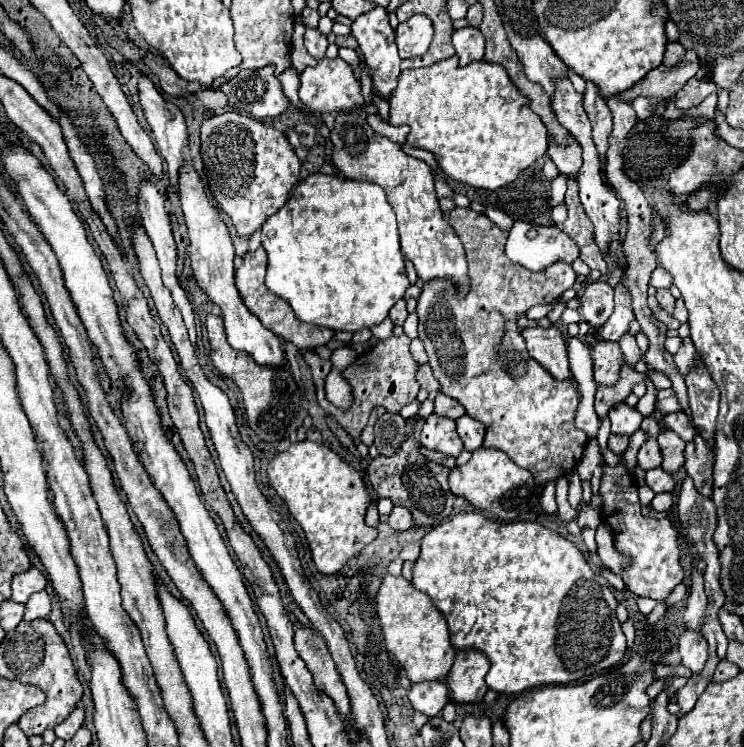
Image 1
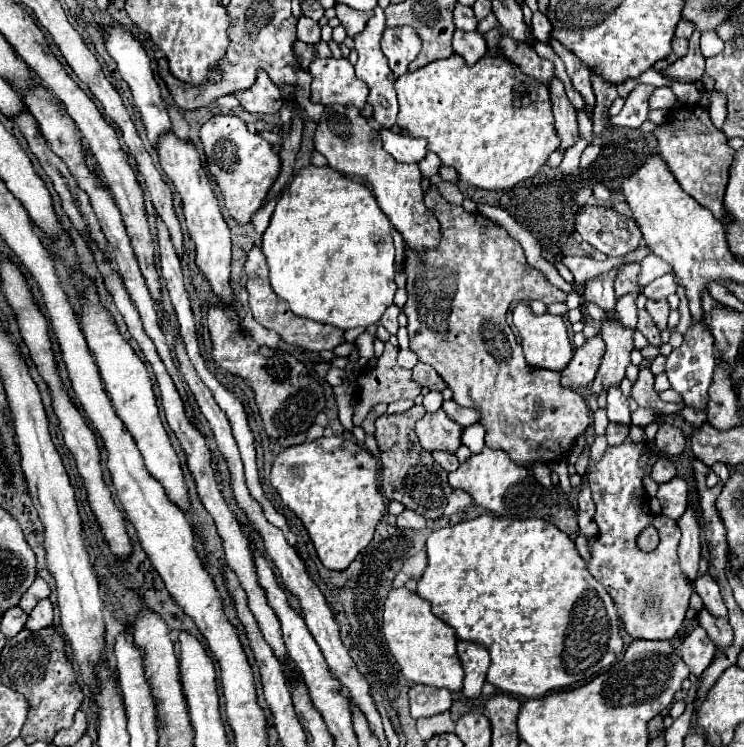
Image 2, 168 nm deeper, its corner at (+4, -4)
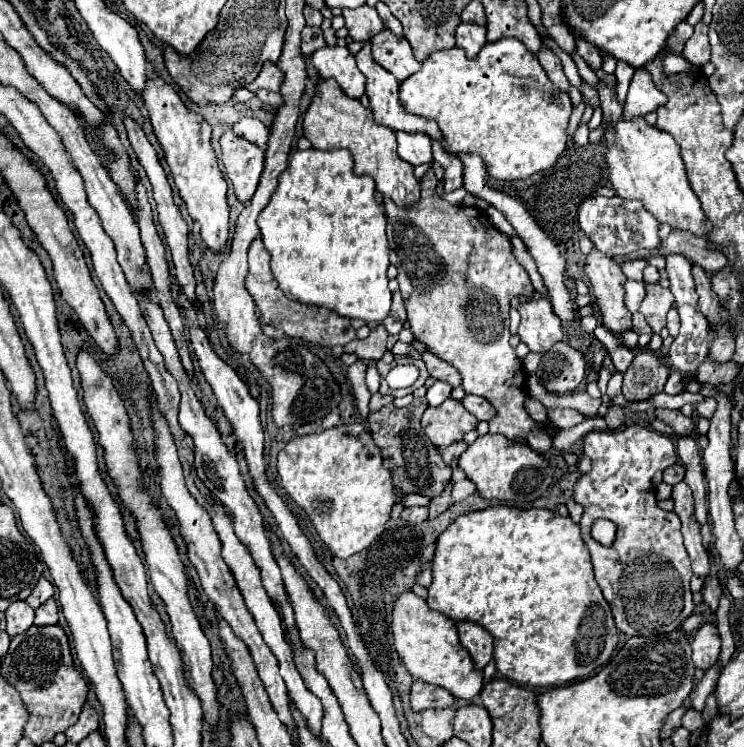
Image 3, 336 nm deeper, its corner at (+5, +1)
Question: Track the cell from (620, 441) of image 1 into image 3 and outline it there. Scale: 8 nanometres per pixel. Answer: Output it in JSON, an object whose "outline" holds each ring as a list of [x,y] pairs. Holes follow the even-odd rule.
{"outline":[[[609,404],[609,410],[607,410],[607,414],[605,414],[607,426],[609,426],[611,430],[617,430],[617,428],[621,428],[623,420],[625,420],[623,408],[621,408],[621,406],[615,406],[615,404]]]}

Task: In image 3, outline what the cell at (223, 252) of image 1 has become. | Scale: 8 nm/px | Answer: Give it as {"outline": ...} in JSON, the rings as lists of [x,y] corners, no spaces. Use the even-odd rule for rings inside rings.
{"outline":[[[157,74],[149,78],[145,90],[141,92],[145,108],[149,110],[149,118],[155,130],[157,140],[165,150],[165,160],[171,168],[175,186],[193,220],[201,224],[201,236],[205,244],[219,252],[229,234],[229,204],[227,204],[227,182],[221,176],[215,150],[211,146],[211,126],[203,120],[203,116],[191,112],[173,86],[163,82]]]}

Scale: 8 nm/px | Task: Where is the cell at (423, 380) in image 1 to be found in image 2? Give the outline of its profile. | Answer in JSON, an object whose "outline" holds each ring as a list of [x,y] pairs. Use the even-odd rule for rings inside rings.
{"outline":[[[416,363],[414,365],[412,377],[414,377],[414,381],[420,387],[428,387],[430,391],[442,391],[446,387],[444,381],[442,381],[442,377],[430,365],[424,365],[424,363]]]}

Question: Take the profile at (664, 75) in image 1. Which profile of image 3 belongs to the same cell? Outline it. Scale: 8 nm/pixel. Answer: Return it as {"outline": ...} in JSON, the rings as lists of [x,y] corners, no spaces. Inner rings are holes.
{"outline":[[[703,22],[695,26],[695,34],[687,40],[683,56],[695,66],[705,66],[709,62],[711,48],[709,48],[709,38],[707,38],[707,26]]]}

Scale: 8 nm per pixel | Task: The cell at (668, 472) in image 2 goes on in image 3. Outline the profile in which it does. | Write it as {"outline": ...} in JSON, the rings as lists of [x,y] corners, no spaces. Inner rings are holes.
{"outline":[[[675,464],[675,466],[671,466],[671,468],[667,468],[665,472],[663,472],[663,482],[665,484],[679,484],[681,480],[683,480],[683,476],[685,476],[685,472],[683,472],[683,468],[685,466],[681,466],[681,464]]]}

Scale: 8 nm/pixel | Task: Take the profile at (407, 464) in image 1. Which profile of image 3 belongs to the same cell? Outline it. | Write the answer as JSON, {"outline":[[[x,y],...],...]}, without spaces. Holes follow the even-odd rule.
{"outline":[[[415,398],[405,408],[395,408],[393,404],[383,406],[377,412],[369,412],[369,428],[375,438],[375,444],[381,446],[383,462],[393,472],[393,486],[403,492],[419,492],[429,498],[439,496],[451,480],[451,468],[443,462],[439,450],[425,438],[421,430],[421,414],[427,410],[427,398]]]}

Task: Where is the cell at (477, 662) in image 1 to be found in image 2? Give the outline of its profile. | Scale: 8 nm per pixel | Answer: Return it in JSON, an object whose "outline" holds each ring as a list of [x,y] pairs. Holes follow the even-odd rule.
{"outline":[[[458,641],[456,643],[460,663],[464,667],[464,685],[462,685],[462,695],[468,699],[478,699],[480,689],[486,681],[486,671],[490,665],[490,655],[484,647],[476,643],[466,643]]]}

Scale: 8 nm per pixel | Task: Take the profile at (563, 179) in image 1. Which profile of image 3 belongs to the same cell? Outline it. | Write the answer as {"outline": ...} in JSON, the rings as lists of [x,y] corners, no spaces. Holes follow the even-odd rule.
{"outline":[[[617,62],[615,76],[617,76],[617,98],[619,98],[619,102],[625,100],[625,94],[627,94],[627,88],[629,88],[633,72],[635,72],[635,68],[629,66],[627,62]]]}

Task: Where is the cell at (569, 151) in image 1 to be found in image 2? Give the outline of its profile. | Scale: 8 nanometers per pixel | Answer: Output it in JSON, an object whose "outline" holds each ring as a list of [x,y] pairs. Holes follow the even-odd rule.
{"outline":[[[558,79],[552,81],[550,95],[552,95],[552,111],[554,111],[554,129],[556,129],[558,137],[560,137],[558,151],[564,153],[580,137],[578,121],[576,121],[574,107],[572,107],[572,103],[568,101],[568,97],[564,93],[564,85]]]}

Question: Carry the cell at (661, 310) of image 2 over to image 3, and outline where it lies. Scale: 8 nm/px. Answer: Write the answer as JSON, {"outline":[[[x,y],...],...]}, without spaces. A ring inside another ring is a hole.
{"outline":[[[645,284],[645,300],[641,302],[639,312],[643,312],[647,324],[653,332],[661,332],[665,328],[665,316],[673,306],[673,294],[669,288],[659,284]]]}

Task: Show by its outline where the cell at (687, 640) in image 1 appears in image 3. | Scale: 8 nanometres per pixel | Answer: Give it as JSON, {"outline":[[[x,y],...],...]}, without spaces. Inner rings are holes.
{"outline":[[[705,622],[705,626],[701,626],[695,632],[691,648],[693,648],[695,666],[701,668],[701,670],[711,668],[717,662],[719,650],[721,650],[721,638],[719,638],[719,632],[717,632],[717,626]]]}

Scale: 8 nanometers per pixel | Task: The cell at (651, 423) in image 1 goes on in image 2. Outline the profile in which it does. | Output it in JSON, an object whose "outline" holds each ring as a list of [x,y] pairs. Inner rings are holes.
{"outline":[[[648,367],[640,369],[640,375],[638,375],[638,381],[634,383],[632,387],[632,399],[636,399],[636,403],[640,407],[648,407],[648,409],[656,409],[660,417],[668,415],[668,413],[674,413],[678,411],[678,407],[674,403],[666,403],[658,397],[658,393],[654,391],[654,375]]]}

